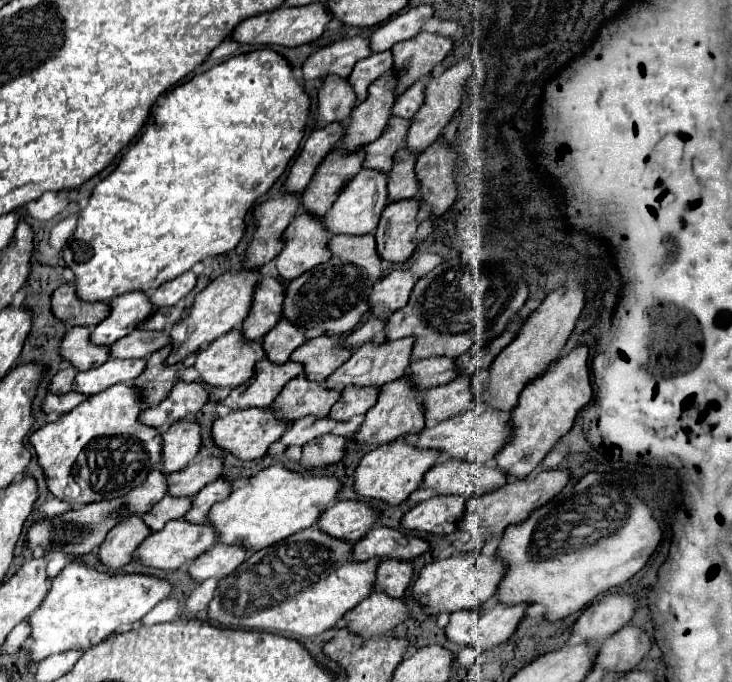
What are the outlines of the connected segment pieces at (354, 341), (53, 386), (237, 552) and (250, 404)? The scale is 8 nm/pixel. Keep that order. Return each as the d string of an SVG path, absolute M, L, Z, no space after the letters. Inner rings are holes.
M369 318L363 326L359 326L357 330L353 330L345 340L343 346L349 350L357 350L361 344L371 342L371 344L383 344L385 338L385 320L377 320L377 318Z
M71 366L61 368L61 370L51 378L47 390L49 390L49 392L55 392L55 394L67 394L67 392L71 392L75 374L77 374L77 370L71 368Z
M215 544L187 566L187 574L199 584L209 578L225 578L245 560L245 554L247 552L239 546Z
M259 360L253 368L251 380L233 388L225 398L219 398L219 404L229 406L231 410L267 408L275 400L275 396L279 396L283 386L301 372L303 366L291 360L279 366L271 364L269 360Z

